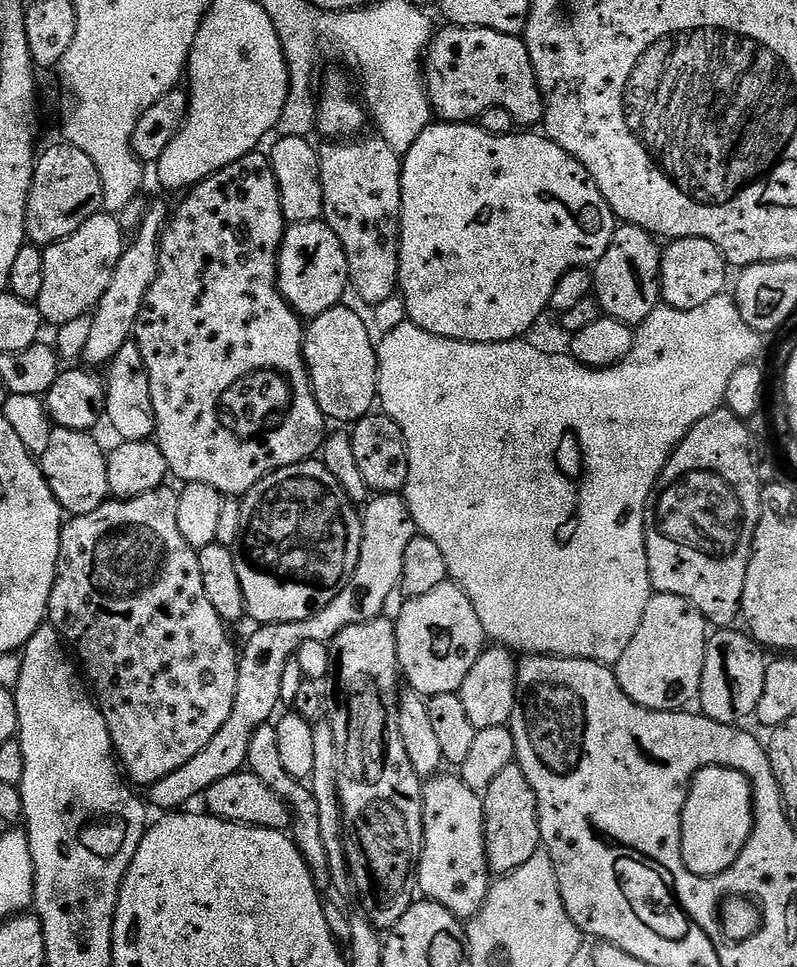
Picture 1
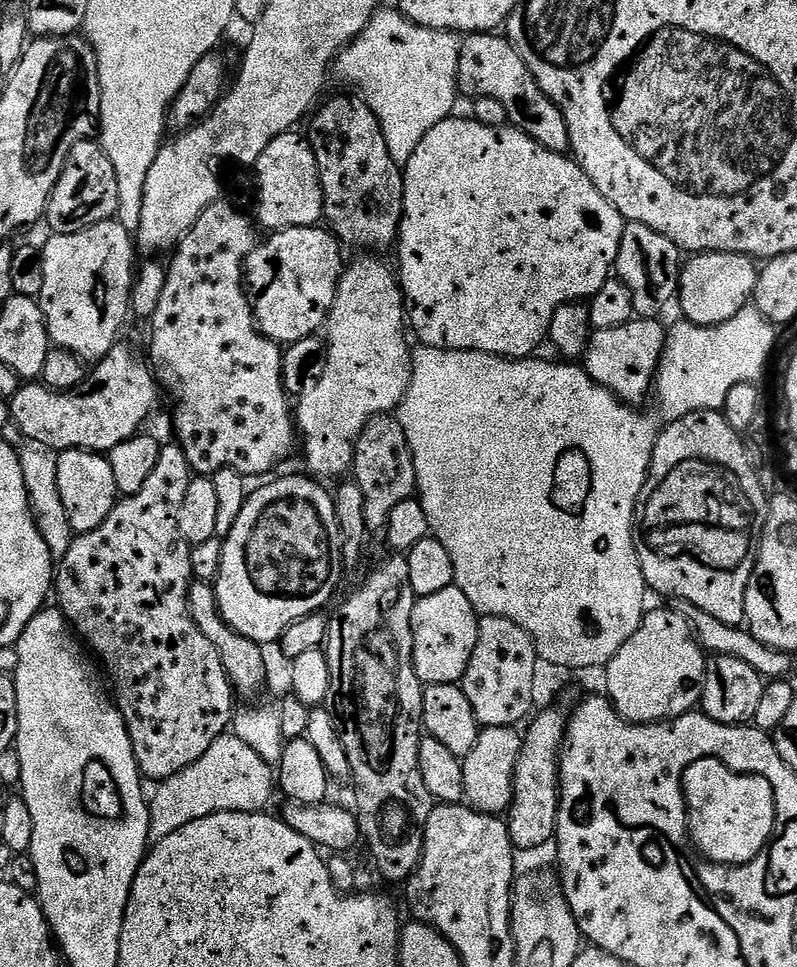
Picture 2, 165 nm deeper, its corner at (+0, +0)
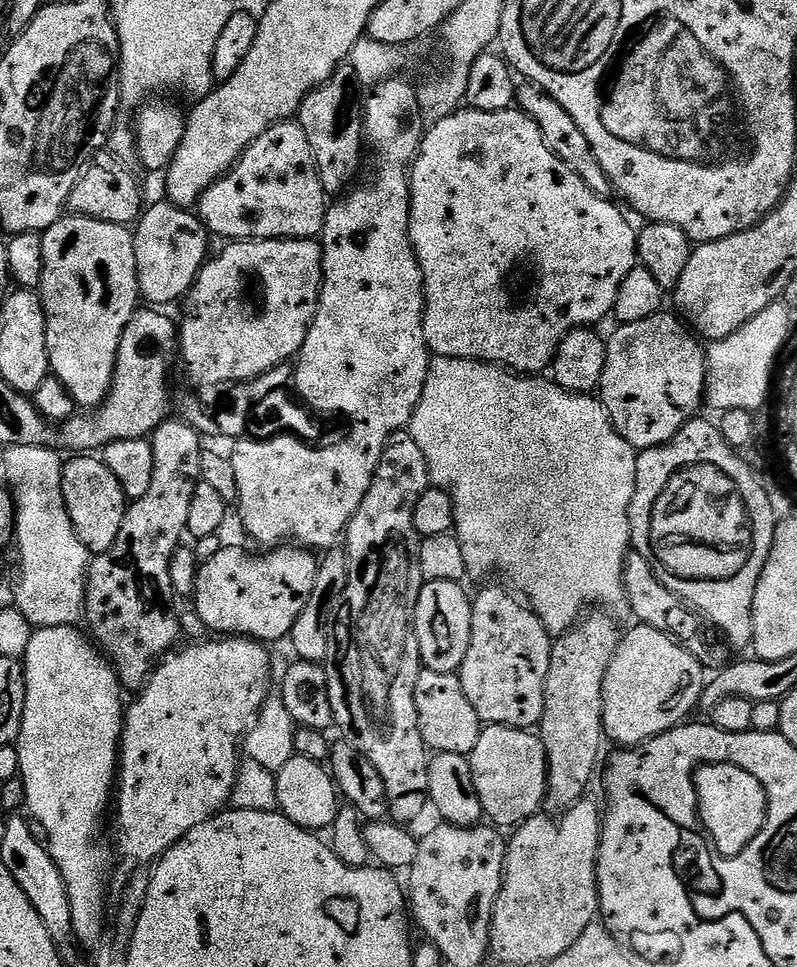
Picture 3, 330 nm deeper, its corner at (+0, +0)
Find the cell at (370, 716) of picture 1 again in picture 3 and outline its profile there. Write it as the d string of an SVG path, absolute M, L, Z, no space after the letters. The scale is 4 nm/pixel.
M401 430L394 433L388 439L388 445L385 446L382 458L378 462L378 470L376 471L376 477L370 482L370 490L366 490L366 498L362 498L362 506L358 506L358 510L352 515L352 521L348 523L346 551L348 553L348 565L350 566L350 578L346 578L346 594L342 594L342 606L336 616L336 635L332 641L332 650L328 653L328 659L324 664L324 669L328 675L328 685L330 686L330 710L332 711L335 727L337 729L340 727L340 732L344 735L341 737L352 747L357 748L370 762L370 766L374 766L374 770L378 770L378 774L386 786L391 819L395 823L402 825L407 825L408 820L414 819L424 807L427 809L430 804L428 799L430 750L424 744L422 730L418 730L418 710L414 706L414 682L418 682L418 674L422 667L420 663L420 647L416 637L416 603L420 597L420 589L424 587L426 582L422 578L422 570L418 562L422 538L416 532L414 514L412 513L414 506L418 506L418 498L429 487L428 463L426 462L426 454L422 454L422 446L418 446L418 442L414 442L411 431Z

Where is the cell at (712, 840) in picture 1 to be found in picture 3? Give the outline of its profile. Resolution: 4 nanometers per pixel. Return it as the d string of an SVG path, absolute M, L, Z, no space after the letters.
M706 764L693 776L700 823L720 856L734 857L751 847L767 816L768 799L758 778L733 764Z

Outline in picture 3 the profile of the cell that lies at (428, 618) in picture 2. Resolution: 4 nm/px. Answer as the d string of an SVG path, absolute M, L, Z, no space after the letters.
M427 582L420 589L416 603L416 637L423 667L459 673L472 633L472 600L464 593L464 587L463 583Z

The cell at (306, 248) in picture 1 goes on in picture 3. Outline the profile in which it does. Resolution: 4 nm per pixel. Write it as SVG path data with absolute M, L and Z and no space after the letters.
M315 239L310 240L237 240L235 242L229 243L228 248L224 248L220 253L217 254L216 257L213 255L211 259L204 264L203 268L201 268L200 273L196 276L196 281L193 282L192 288L189 289L186 299L183 301L182 306L184 306L184 321L179 321L178 324L178 348L180 344L180 356L184 359L184 364L188 367L188 376L193 380L194 383L197 384L200 388L212 388L208 390L216 390L221 386L231 386L234 384L241 383L245 380L252 380L256 376L261 376L262 374L266 374L269 372L271 368L276 368L279 364L283 364L285 362L291 361L293 357L299 353L300 347L306 342L306 334L310 330L310 326L312 325L312 319L316 317L316 307L318 306L318 302L320 301L320 287L322 286L322 282L324 281L324 249L321 247L319 243Z

